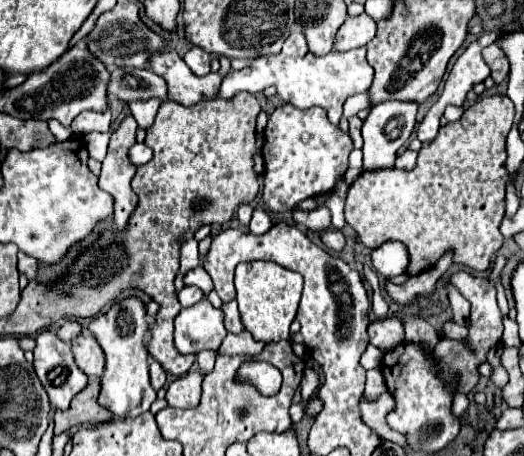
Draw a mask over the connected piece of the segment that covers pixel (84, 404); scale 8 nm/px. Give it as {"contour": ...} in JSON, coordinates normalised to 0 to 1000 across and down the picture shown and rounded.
{"contour":[[[179,831],[149,862],[134,888],[130,901],[107,901],[103,923],[103,954],[115,954],[118,945],[130,945],[137,936],[149,936],[156,928],[202,928],[214,919],[214,906],[187,888],[191,866],[191,831]]]}

